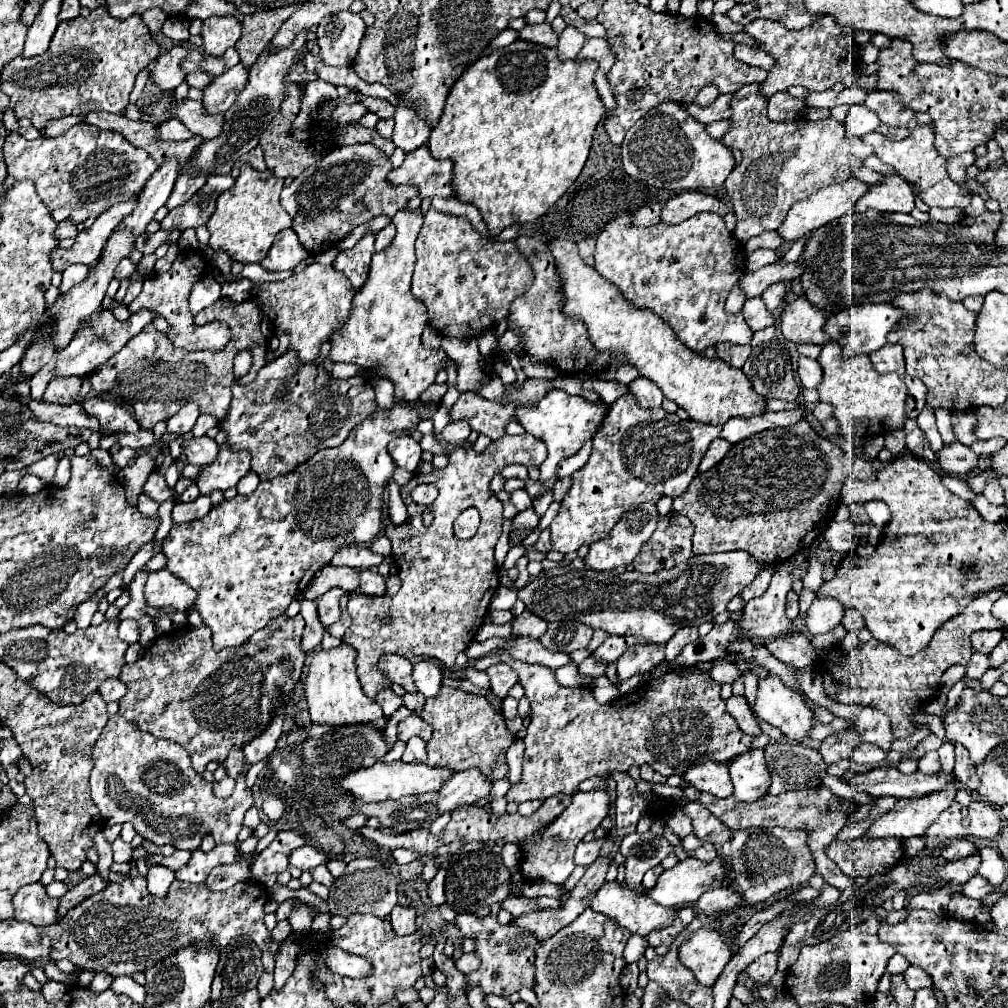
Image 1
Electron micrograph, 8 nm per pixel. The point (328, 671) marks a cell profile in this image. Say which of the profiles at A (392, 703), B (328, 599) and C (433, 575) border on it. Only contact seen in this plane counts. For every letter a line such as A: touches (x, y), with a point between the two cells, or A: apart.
A: touches (381, 708)
B: apart
C: touches (357, 671)

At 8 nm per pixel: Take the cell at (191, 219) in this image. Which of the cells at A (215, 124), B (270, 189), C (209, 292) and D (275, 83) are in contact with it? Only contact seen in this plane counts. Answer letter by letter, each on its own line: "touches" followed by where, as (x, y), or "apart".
A: apart
B: touches (217, 200)
C: apart
D: touches (219, 174)

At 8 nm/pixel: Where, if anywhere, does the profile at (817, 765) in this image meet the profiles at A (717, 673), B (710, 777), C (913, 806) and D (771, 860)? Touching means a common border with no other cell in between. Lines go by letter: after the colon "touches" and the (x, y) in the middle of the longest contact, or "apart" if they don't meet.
A: apart
B: apart
C: apart
D: apart

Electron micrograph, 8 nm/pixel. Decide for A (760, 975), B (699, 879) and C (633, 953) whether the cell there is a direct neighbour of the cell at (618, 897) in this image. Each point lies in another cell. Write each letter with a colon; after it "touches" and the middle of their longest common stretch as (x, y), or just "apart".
A: apart
B: touches (658, 903)
C: touches (638, 934)

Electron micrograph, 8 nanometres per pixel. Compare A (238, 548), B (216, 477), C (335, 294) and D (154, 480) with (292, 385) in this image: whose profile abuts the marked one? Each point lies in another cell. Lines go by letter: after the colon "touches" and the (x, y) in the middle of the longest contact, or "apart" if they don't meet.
A: touches (322, 449)
B: touches (241, 450)
C: touches (299, 358)
D: apart

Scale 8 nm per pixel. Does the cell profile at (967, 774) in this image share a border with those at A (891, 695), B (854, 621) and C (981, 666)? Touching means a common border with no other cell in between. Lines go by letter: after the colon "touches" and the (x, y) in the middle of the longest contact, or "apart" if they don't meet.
A: apart
B: apart
C: apart

